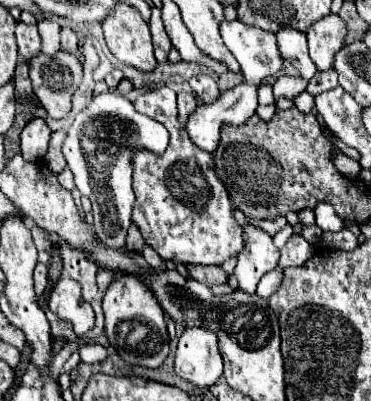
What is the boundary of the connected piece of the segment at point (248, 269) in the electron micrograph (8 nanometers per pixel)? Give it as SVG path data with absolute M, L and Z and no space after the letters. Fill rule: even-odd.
M255 225L243 227L243 249L237 255L237 265L233 275L239 281L239 289L245 293L255 293L259 279L277 267L279 249L273 245L273 239Z

